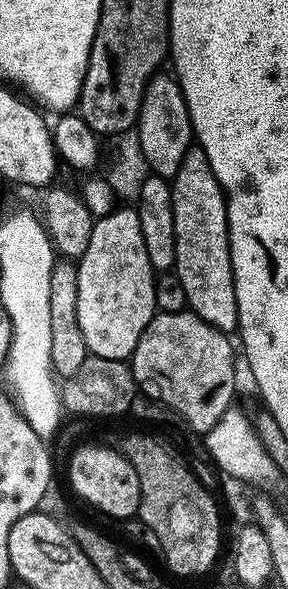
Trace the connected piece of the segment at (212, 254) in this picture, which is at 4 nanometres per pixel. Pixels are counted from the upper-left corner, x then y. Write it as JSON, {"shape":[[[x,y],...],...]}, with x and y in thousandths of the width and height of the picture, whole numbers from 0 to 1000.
{"shape":[[[691,248],[646,255],[590,311],[611,399],[604,467],[625,474],[625,489],[653,508],[649,521],[764,564],[816,565],[833,542],[806,426],[792,416],[792,343],[715,261]]]}

